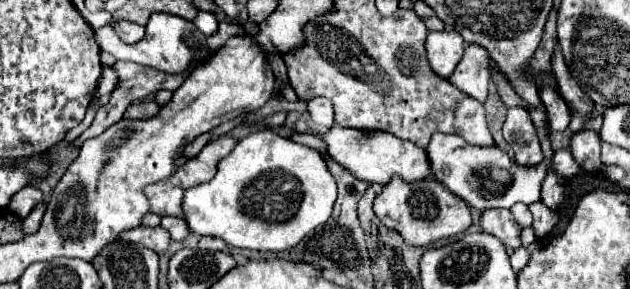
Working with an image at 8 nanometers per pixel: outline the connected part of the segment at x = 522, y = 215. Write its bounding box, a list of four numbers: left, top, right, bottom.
[510,204,532,228]

